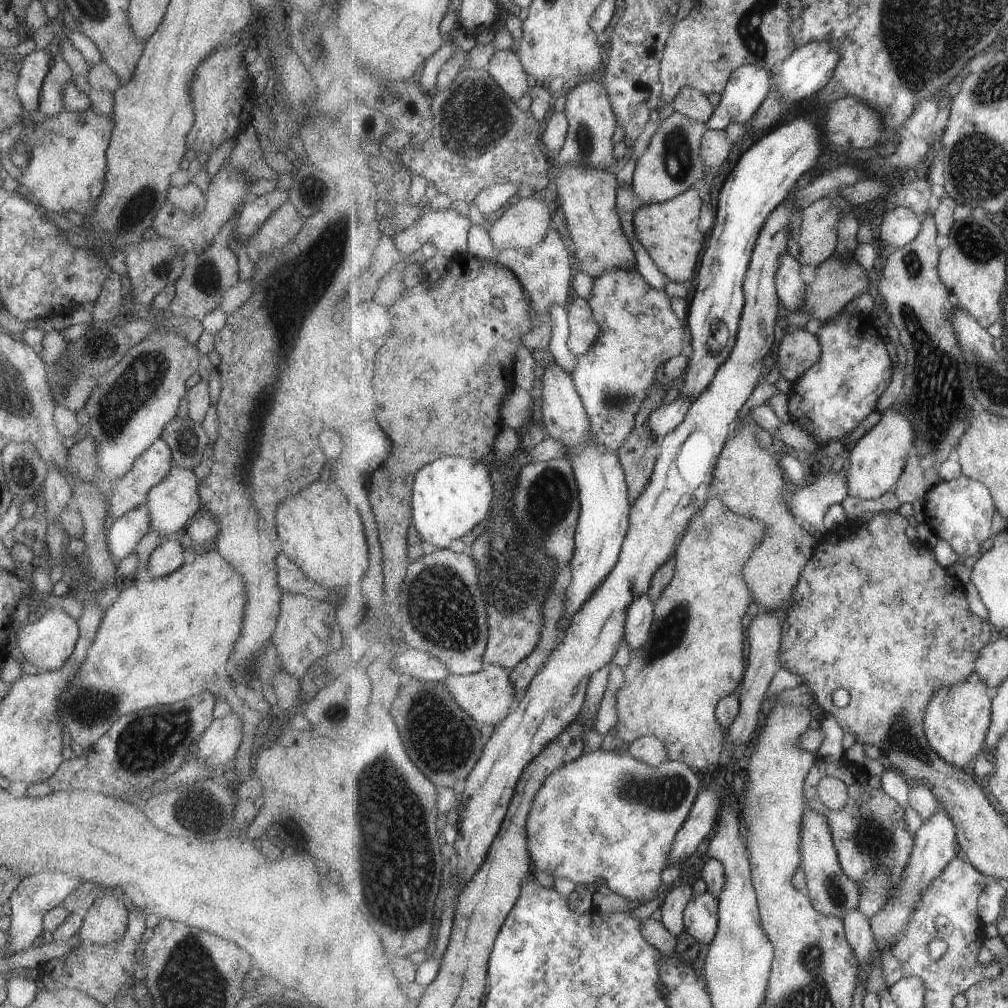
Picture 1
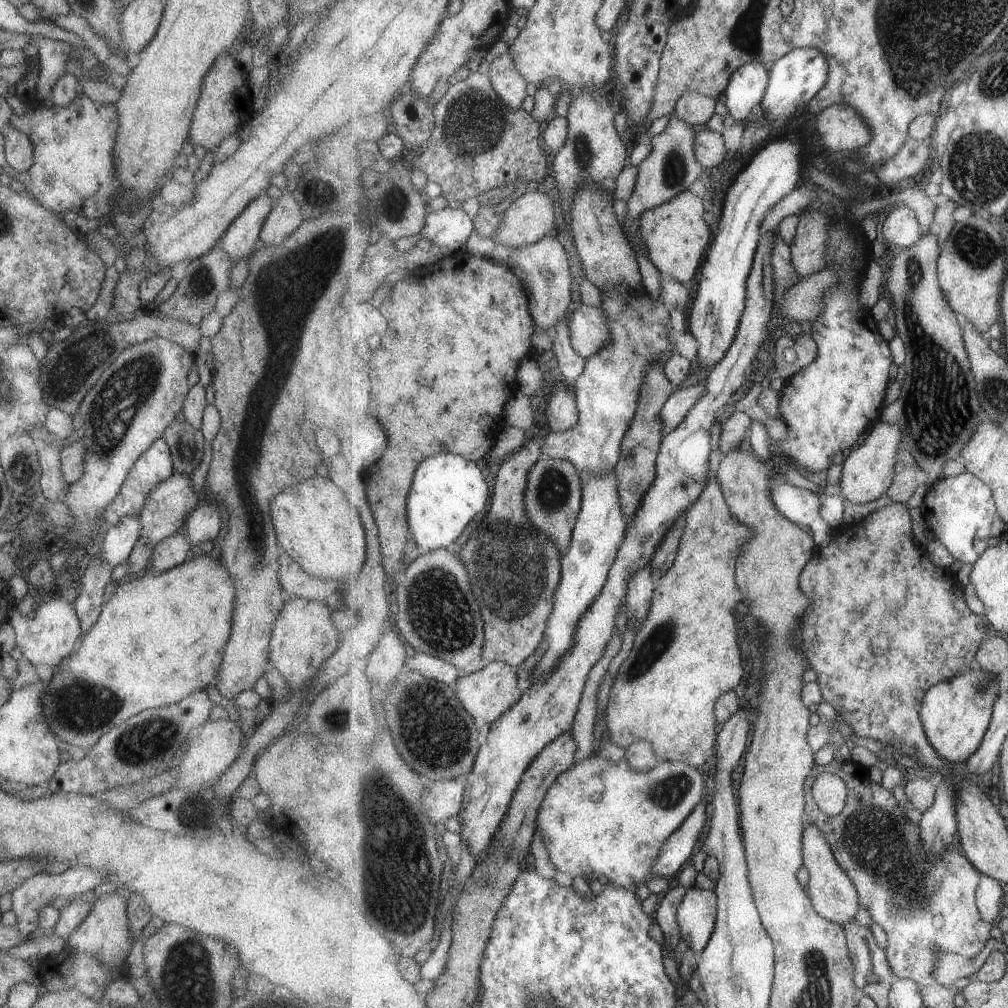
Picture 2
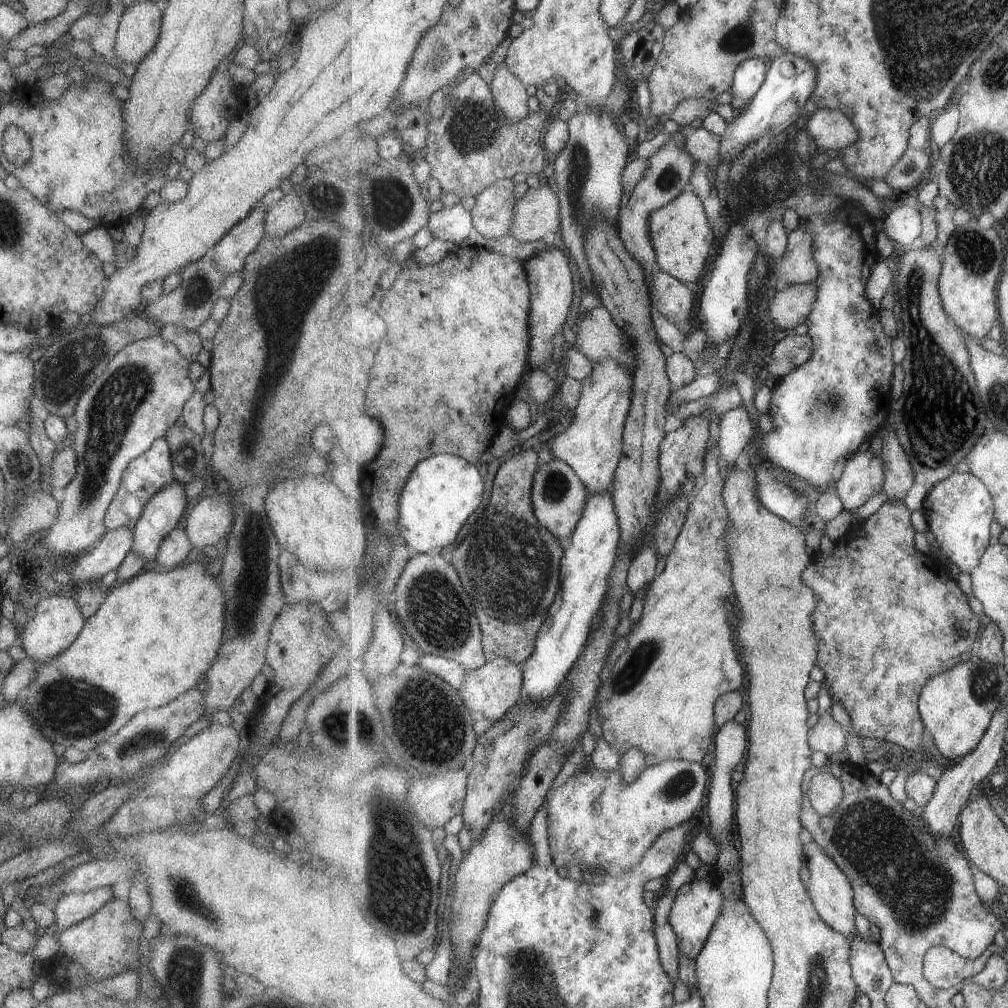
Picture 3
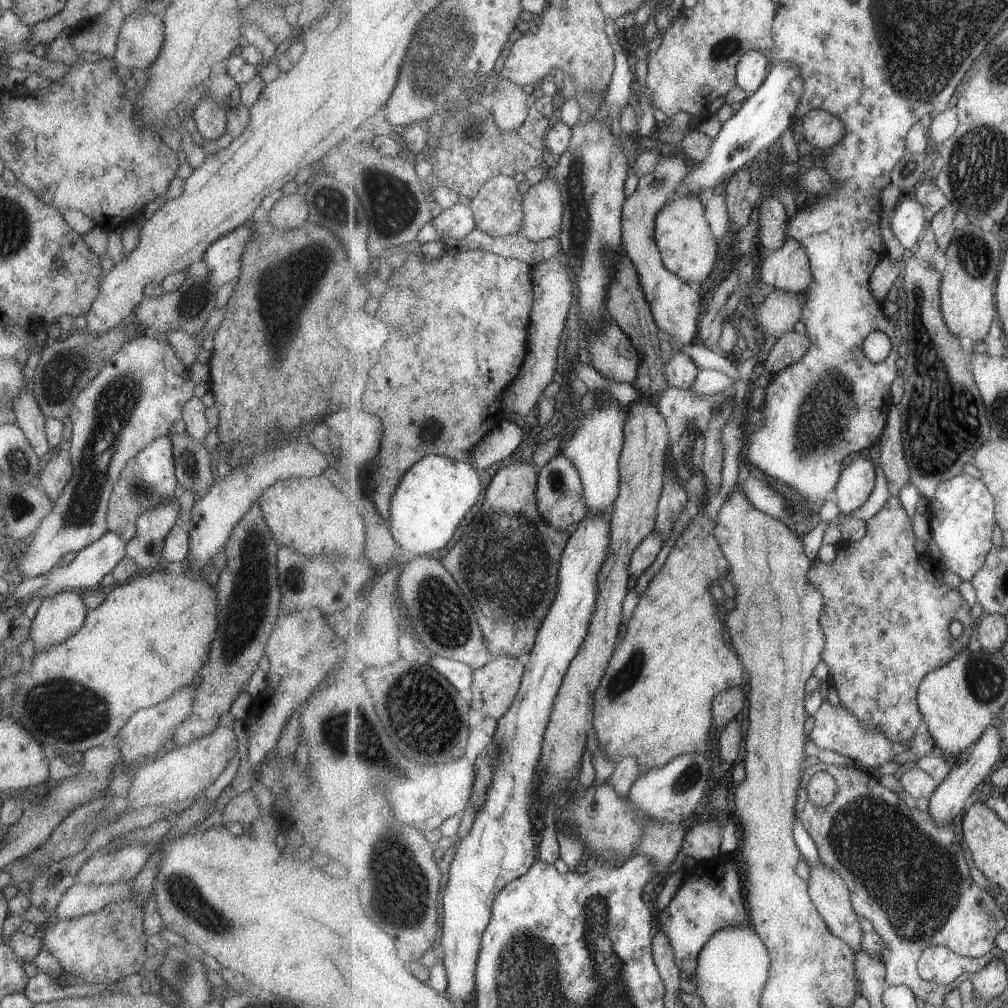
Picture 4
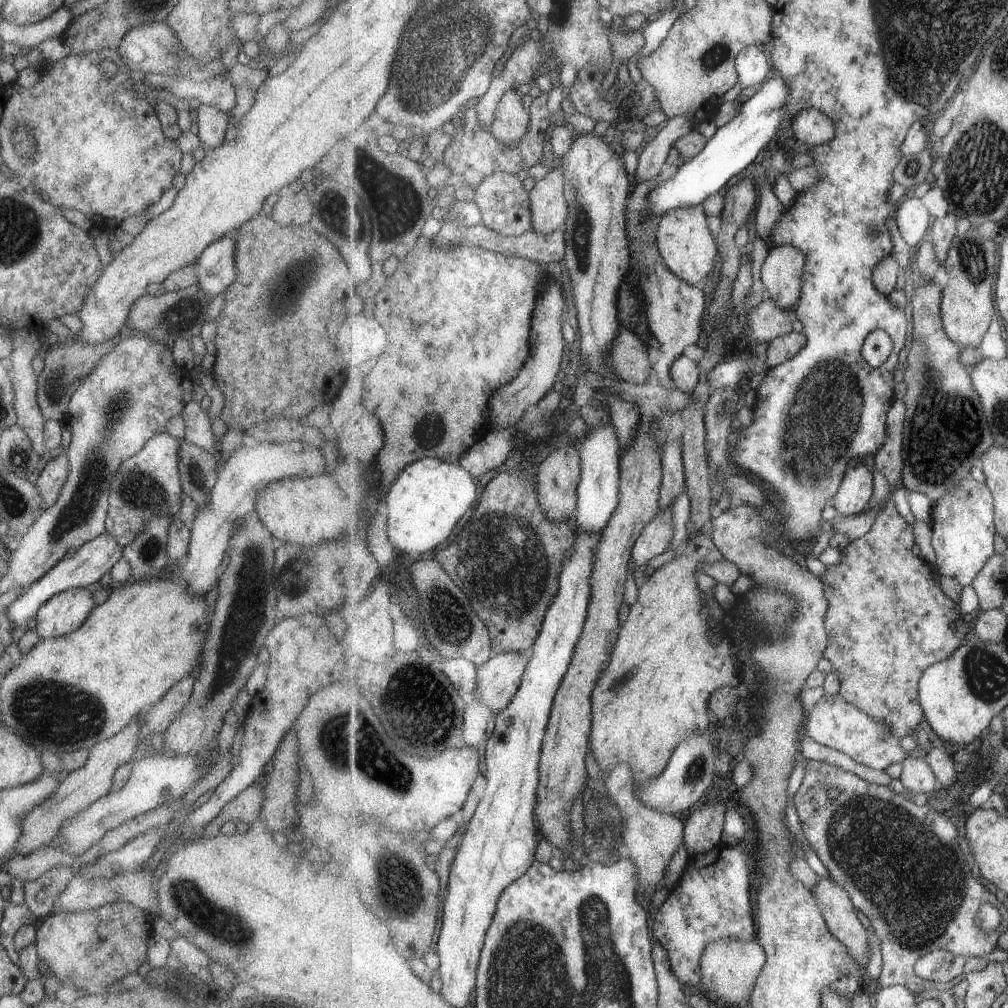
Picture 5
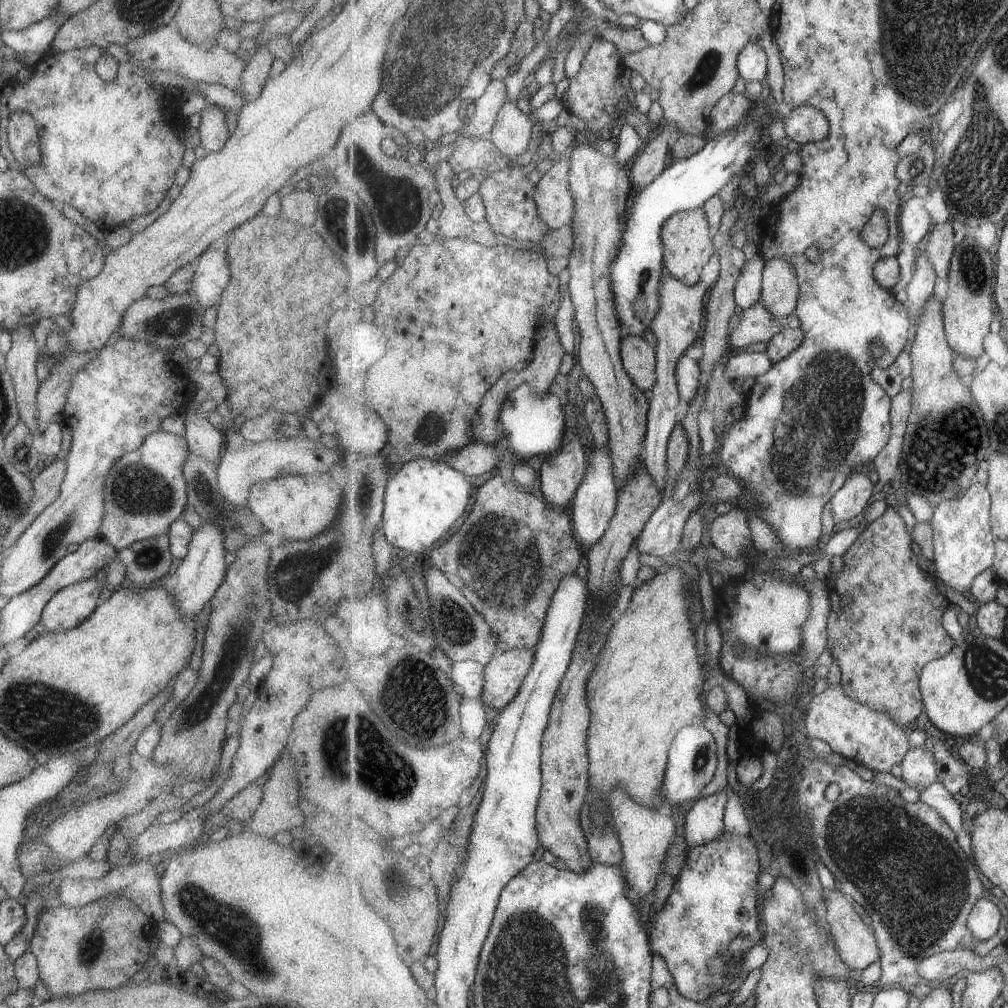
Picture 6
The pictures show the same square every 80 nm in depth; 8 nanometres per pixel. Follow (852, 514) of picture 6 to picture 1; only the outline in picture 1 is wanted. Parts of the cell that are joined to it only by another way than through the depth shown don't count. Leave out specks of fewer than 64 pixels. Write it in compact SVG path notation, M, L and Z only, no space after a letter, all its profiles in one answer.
M889 407L879 422L856 441L852 450L845 455L849 494L867 500L879 498L891 491L914 453L917 440L913 422L899 410Z

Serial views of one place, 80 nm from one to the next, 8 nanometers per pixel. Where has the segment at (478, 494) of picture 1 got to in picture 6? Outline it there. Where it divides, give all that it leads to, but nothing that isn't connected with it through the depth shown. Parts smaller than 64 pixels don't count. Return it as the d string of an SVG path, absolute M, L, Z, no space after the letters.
M419 457L397 467L386 488L386 507L382 526L388 541L393 546L407 551L412 558L419 559L422 552L437 544L449 530L452 530L453 524L467 512L467 508L471 506L471 496L473 486L467 480L467 475L454 469L447 462Z

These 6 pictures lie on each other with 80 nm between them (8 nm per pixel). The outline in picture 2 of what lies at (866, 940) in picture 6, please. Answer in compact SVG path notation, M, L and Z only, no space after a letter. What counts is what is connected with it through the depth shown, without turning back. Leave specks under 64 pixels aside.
M807 822L804 831L804 861L804 865L810 870L807 891L817 912L823 918L843 927L851 923L861 910L858 888L851 880L850 874L847 874L847 871L839 864L834 848L831 848L830 840L827 840L827 836L817 823Z

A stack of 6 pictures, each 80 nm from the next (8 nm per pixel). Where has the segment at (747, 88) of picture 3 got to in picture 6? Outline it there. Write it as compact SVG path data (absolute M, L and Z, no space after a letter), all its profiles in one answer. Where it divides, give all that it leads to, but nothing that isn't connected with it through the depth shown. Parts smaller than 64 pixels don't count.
M758 40L747 44L740 52L738 67L741 78L747 82L758 82L764 85L767 78L767 52Z

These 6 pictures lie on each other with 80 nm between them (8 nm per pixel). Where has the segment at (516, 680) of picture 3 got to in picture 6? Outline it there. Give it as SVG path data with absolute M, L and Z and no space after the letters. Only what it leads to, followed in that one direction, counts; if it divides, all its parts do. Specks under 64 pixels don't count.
M537 646L533 649L526 648L512 648L511 650L500 652L491 659L489 664L486 664L485 667L485 688L482 692L482 700L487 706L495 708L497 710L504 709L514 698L519 694L519 691L522 688L524 680L527 678L529 671L533 668L534 662L536 661L534 652L536 651Z

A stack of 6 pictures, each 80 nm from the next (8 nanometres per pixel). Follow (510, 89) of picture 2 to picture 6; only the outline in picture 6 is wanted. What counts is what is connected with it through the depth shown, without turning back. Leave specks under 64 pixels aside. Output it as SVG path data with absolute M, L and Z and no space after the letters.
M517 99L501 107L489 138L498 146L502 155L515 157L523 154L532 141L534 124L531 117L519 110Z

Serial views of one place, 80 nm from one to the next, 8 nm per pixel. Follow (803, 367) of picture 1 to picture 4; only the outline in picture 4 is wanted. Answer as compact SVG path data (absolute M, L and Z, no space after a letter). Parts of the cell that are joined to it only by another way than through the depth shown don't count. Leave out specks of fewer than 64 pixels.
M795 331L785 333L774 344L761 368L777 376L788 366L799 362L810 348L811 339L807 334L801 335Z

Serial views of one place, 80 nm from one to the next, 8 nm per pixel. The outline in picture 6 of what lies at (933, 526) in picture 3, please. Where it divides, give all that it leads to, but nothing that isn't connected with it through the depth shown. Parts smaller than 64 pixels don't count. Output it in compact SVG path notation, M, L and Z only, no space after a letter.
M975 482L961 498L947 499L935 506L934 530L935 566L937 578L950 583L955 590L970 589L978 574L991 568L996 559L996 539L991 526L992 496L987 484Z

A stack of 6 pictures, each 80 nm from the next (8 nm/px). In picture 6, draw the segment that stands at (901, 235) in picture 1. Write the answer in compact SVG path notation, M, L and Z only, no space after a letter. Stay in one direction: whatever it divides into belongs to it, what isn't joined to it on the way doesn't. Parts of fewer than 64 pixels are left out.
M911 197L904 204L903 212L900 216L900 227L902 238L909 244L912 246L919 244L934 225L935 222L931 218L931 214L925 208L923 197Z

